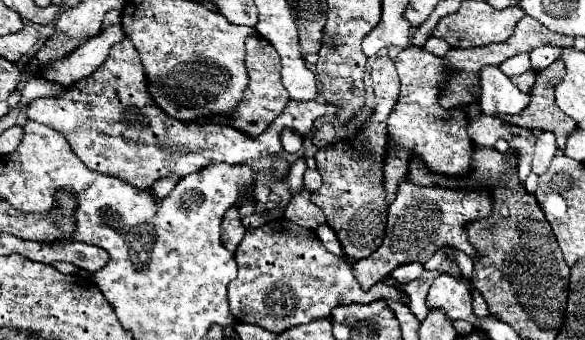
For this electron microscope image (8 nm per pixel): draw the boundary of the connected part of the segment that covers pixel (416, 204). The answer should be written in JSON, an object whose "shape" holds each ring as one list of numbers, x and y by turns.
{"shape":[[405,177,403,183,397,185,395,201,389,205,387,235,381,247,373,255,353,265,353,273,357,281,363,285,363,291,369,291,375,283,379,283,399,265,429,261,443,245,451,245,467,253,471,259,475,259,477,253,475,253,475,247,467,241,465,225,469,225,475,219,489,217,491,207,493,203,491,203,489,191,477,191,477,189,455,191,447,187,421,187,407,181]]}

